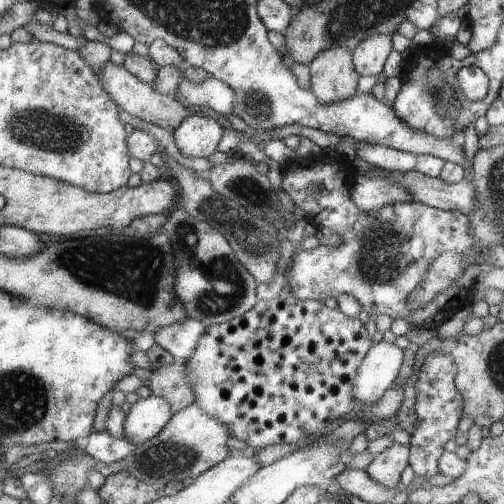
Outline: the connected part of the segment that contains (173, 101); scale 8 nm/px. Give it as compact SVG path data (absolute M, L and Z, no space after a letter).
M107 62L107 64L103 64L103 68L97 76L99 80L102 80L103 86L107 89L107 92L110 92L121 109L135 116L135 118L160 126L169 132L174 133L183 124L183 120L187 116L195 114L183 103L180 103L176 96L165 96L165 94L157 92L151 84L147 84L143 80L139 80L139 77L135 74L131 74L131 71L124 65L117 66L113 62Z

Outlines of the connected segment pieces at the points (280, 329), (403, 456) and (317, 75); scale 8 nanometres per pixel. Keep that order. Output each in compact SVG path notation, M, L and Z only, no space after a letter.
M285 286L279 296L261 299L243 316L211 326L205 336L201 336L193 356L184 362L195 392L193 405L219 417L231 428L231 436L244 442L245 447L261 450L273 444L295 443L308 434L322 431L332 420L343 420L354 408L360 408L355 384L359 368L373 345L365 324L358 317L346 316L321 301L301 300L291 286Z
M396 439L389 448L374 457L365 472L379 484L387 488L397 488L403 470L410 465L410 456L411 450L408 444L404 442L400 444Z
M337 46L337 48L329 48L325 52L321 52L309 66L310 87L315 94L317 100L321 104L333 104L333 102L341 102L358 95L357 82L361 75L354 65L354 52Z

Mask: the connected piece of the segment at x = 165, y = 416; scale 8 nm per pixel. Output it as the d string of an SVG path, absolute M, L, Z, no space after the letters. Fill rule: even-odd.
M151 394L146 399L139 399L126 414L125 432L131 444L140 445L158 434L173 418L171 402Z

